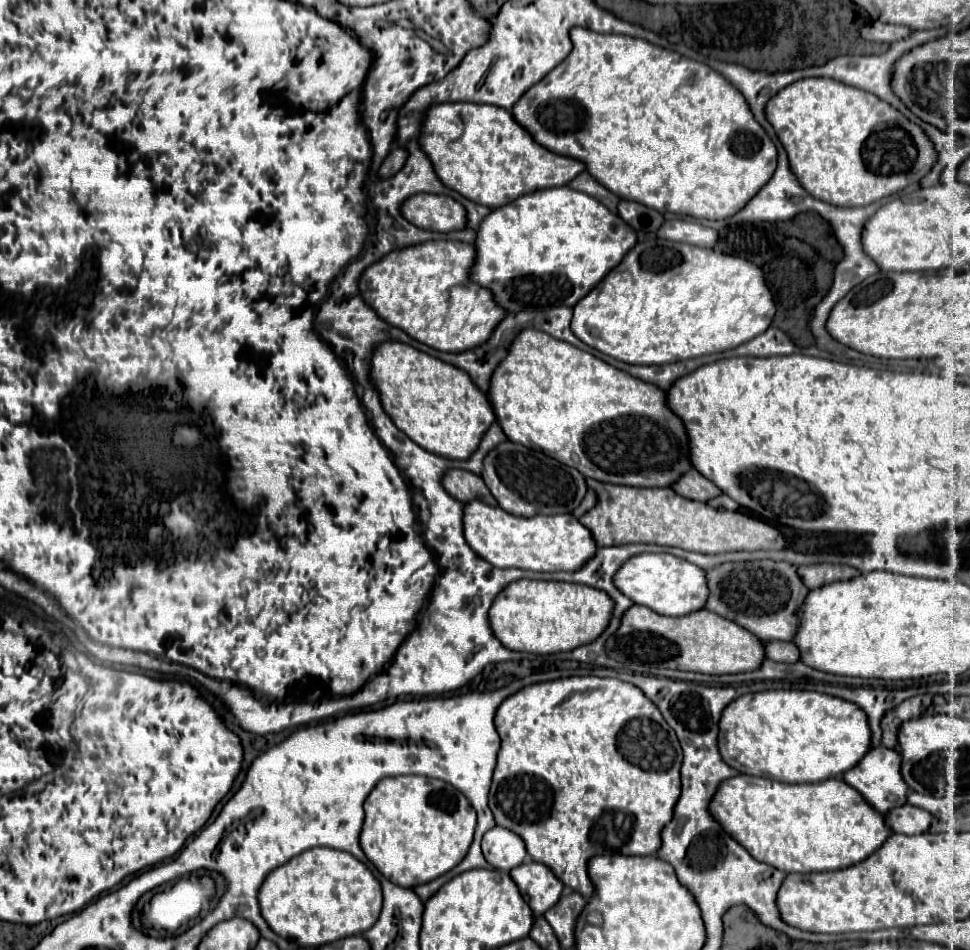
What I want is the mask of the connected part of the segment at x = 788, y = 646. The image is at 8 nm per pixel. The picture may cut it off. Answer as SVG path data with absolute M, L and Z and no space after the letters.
M765 642L765 652L769 660L793 664L801 660L801 652L793 642Z

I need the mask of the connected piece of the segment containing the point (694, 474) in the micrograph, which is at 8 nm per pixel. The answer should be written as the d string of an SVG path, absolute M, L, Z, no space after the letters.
M691 470L691 474L681 476L681 480L673 484L673 490L683 498L699 500L699 502L709 502L711 498L717 498L723 494L721 490L717 490L717 486L713 486L713 482L709 482L697 470Z

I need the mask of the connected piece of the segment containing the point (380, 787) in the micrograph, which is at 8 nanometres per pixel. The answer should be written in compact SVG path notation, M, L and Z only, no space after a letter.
M425 776L381 780L365 800L361 846L379 872L403 888L427 884L457 866L473 842L477 814L451 784Z

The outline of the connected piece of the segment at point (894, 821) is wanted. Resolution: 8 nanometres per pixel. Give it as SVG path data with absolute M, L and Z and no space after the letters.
M909 804L899 806L899 808L891 810L885 818L887 818L889 828L897 834L923 834L923 832L927 832L927 810L921 810L917 806L909 806Z

